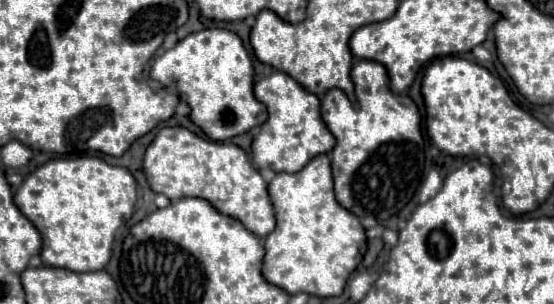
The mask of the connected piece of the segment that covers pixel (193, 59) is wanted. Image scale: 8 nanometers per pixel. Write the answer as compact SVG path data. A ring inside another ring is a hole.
M207 28L185 36L171 50L153 58L149 76L175 88L191 108L189 120L215 142L245 134L267 120L265 106L253 96L251 58L235 32Z

